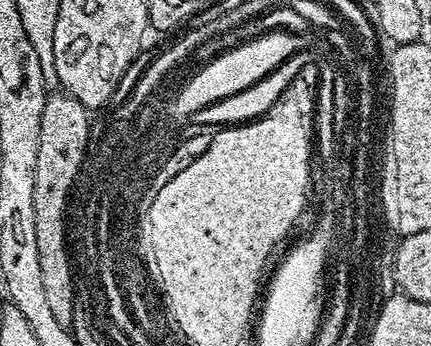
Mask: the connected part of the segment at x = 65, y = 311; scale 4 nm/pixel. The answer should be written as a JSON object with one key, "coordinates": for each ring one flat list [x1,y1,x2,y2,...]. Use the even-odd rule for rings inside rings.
{"coordinates":[[68,94,50,95,43,106,43,118,39,122,39,162,35,162,35,239,39,245,39,267,43,278,43,290,47,303,60,324,73,322,75,306,74,266,66,241,69,193,77,181,77,172,89,147,90,109,84,108,75,97]]}

